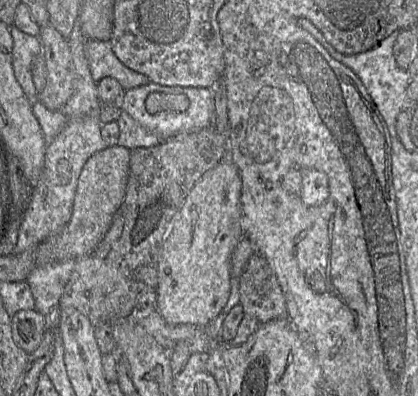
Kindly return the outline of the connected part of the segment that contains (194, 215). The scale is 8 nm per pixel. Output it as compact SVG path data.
M225 155L215 167L206 171L194 185L179 211L170 221L158 259L156 310L166 323L204 327L223 310L229 298L230 258L242 235L240 197L242 180L236 165Z

